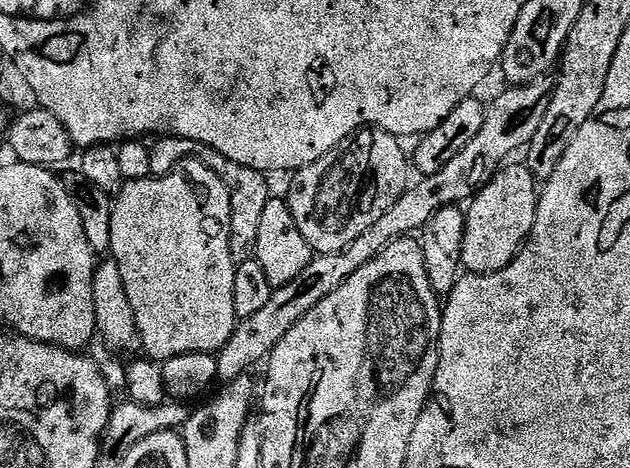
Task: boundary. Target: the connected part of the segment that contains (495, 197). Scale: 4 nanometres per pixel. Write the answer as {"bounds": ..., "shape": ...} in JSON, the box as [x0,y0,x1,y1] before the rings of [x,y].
{"bounds":[461,165,539,274],"shape":[[[506,165],[490,182],[473,195],[465,210],[465,235],[461,265],[471,274],[499,272],[515,260],[524,246],[531,228],[535,228],[539,183],[528,165]]]}

